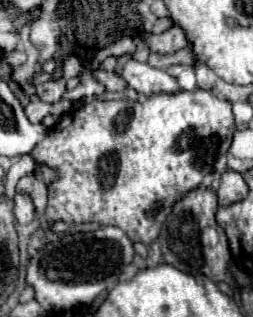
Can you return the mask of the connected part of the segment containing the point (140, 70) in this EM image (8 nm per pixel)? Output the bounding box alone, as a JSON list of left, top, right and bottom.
[122,60,180,96]

